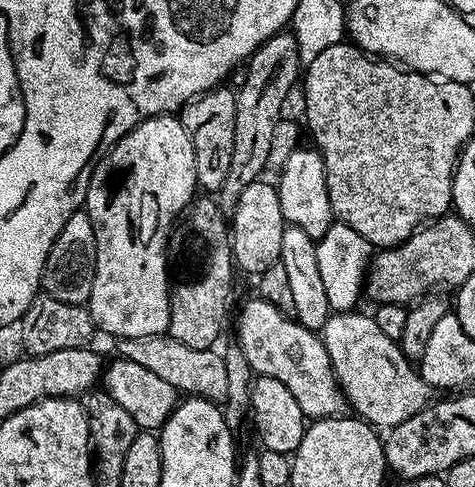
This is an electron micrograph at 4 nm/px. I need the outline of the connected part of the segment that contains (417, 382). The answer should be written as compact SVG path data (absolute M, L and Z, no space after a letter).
M356 310L330 314L319 334L325 341L327 357L331 357L346 404L374 427L392 429L429 406L431 388L423 381L420 370L403 354L400 342L382 333L372 314L357 314Z

